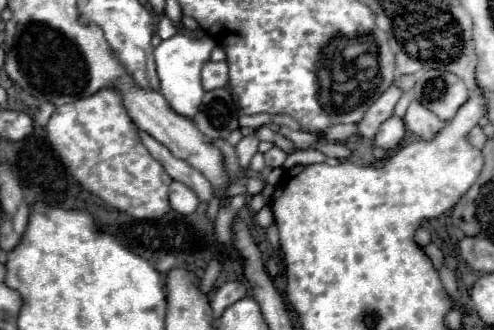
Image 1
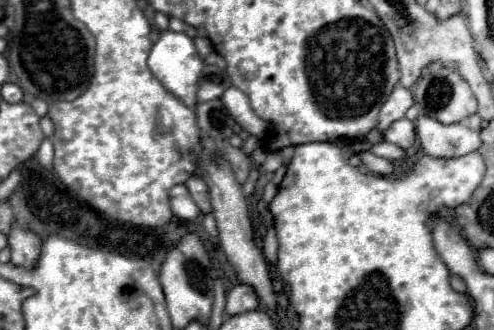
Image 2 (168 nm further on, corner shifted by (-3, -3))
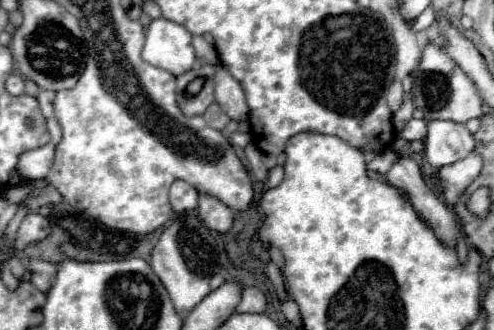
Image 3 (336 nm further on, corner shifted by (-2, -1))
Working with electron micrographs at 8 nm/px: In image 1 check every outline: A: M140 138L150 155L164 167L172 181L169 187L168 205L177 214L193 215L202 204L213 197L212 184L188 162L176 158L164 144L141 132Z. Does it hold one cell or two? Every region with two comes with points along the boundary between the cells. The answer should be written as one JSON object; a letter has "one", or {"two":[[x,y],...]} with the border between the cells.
{"A":{"two":[[172,180],[177,180],[187,185],[201,204]]}}

